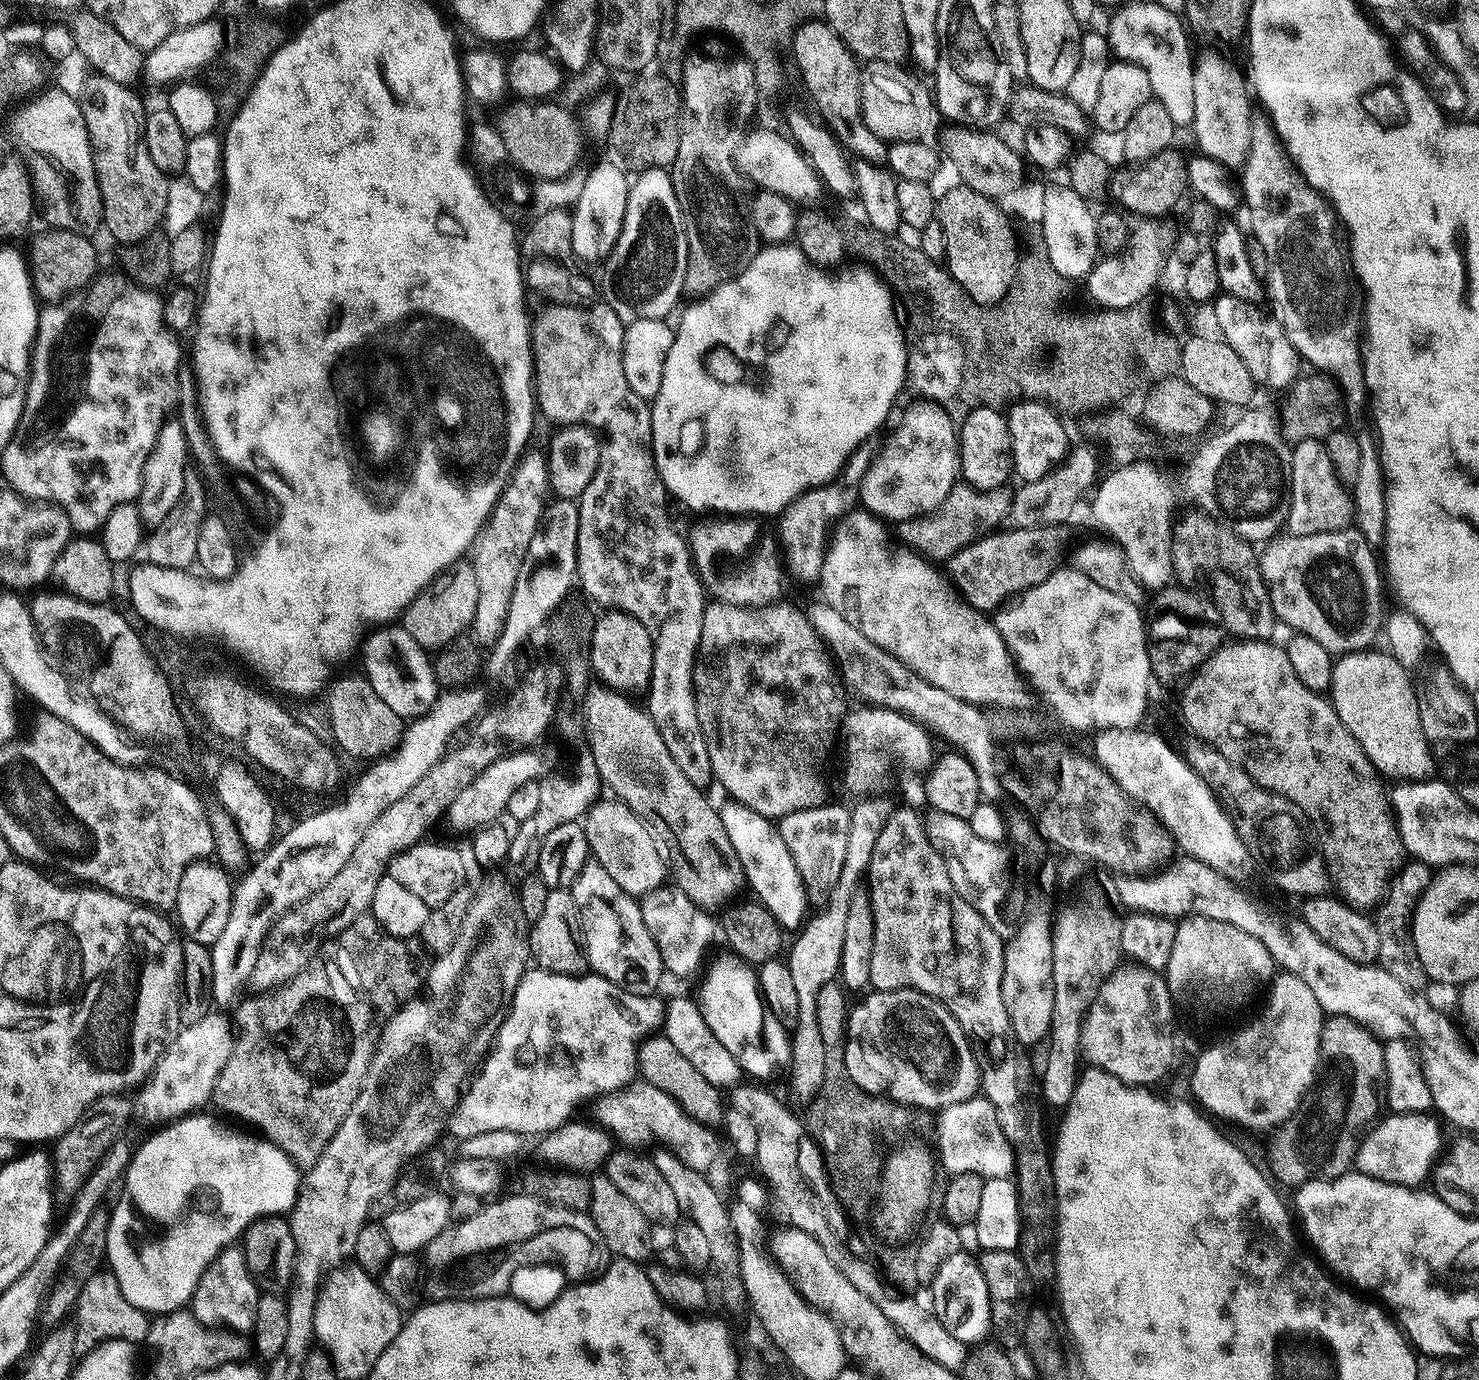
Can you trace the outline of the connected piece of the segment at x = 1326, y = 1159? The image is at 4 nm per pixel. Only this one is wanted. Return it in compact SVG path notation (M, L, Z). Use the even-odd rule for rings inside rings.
M1329 1015L1322 1026L1318 1056L1328 1067L1328 1080L1321 1082L1316 1104L1297 1108L1300 1120L1292 1132L1276 1128L1271 1133L1273 1156L1267 1171L1277 1185L1285 1184L1289 1190L1311 1180L1333 1180L1349 1171L1358 1146L1381 1115L1380 1104L1382 1108L1385 1103L1384 1044L1366 1024Z

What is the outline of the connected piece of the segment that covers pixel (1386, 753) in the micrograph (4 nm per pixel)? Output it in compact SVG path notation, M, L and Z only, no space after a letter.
M1384 650L1376 651L1349 652L1341 655L1333 663L1330 703L1336 709L1338 718L1342 718L1346 730L1354 734L1354 738L1360 743L1381 777L1393 776L1393 781L1396 782L1419 782L1429 779L1433 775L1432 756L1428 753L1430 741L1426 738L1422 722L1419 720L1414 680L1408 677L1409 669L1401 665L1393 655Z

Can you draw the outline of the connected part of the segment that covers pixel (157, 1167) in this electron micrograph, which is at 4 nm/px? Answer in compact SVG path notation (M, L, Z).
M193 1114L185 1116L184 1119L173 1120L167 1126L161 1127L154 1136L150 1137L140 1149L136 1148L131 1153L131 1160L122 1175L124 1189L120 1192L120 1201L116 1209L111 1209L108 1217L108 1237L106 1238L107 1267L118 1278L118 1286L122 1286L122 1294L126 1294L126 1302L138 1306L143 1312L149 1314L163 1314L183 1309L191 1301L195 1294L195 1288L203 1272L211 1266L224 1248L235 1245L243 1237L245 1230L253 1220L261 1216L278 1216L288 1214L295 1205L296 1196L299 1194L302 1172L296 1167L294 1161L285 1152L278 1150L271 1142L256 1134L247 1131L235 1132L223 1124L223 1119L215 1120L212 1116L204 1114Z

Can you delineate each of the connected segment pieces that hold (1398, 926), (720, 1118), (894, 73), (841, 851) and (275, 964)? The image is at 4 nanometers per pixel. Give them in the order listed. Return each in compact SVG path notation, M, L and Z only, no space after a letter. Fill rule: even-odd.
M1409 859L1392 879L1388 893L1374 912L1378 930L1378 964L1395 981L1400 982L1411 992L1419 992L1424 988L1423 984L1429 983L1428 975L1422 970L1422 962L1418 962L1418 954L1412 941L1412 915L1416 912L1416 903L1430 886L1433 875L1433 865Z
M652 1035L656 1036L650 1037L645 1044L643 1041L638 1048L639 1075L646 1082L650 1082L650 1086L658 1086L662 1094L670 1094L670 1098L674 1098L674 1102L678 1102L678 1106L682 1106L682 1110L686 1110L690 1118L707 1128L719 1129L724 1123L726 1111L725 1097L724 1100L720 1097L723 1096L721 1089L708 1082L705 1075L665 1035Z
M869 60L860 69L860 109L864 115L866 126L881 142L898 140L924 140L932 132L932 119L937 119L938 113L931 91L924 89L924 84L916 76L907 72L907 67L881 60Z
M825 802L818 805L816 808L798 810L798 813L800 816L796 816L794 813L790 813L780 818L778 820L778 827L780 833L782 834L782 842L786 842L786 850L790 850L790 858L794 858L794 866L798 868L798 874L802 878L802 882L804 883L804 890L808 895L809 901L811 901L813 905L818 904L817 906L820 906L829 899L829 892L835 888L836 883L839 881L839 876L842 874L843 862L845 862L847 859L847 842L849 840L849 832L852 828L852 817L848 808L844 809L842 805L832 804L832 802Z
M412 792L402 794L397 802L366 825L366 832L354 848L354 853L347 859L342 870L330 878L320 890L315 891L310 898L296 904L284 912L273 923L268 935L262 942L256 964L252 968L246 986L254 994L263 994L284 985L294 975L308 964L316 954L325 934L328 924L336 917L337 929L352 924L354 918L365 915L372 905L375 887L385 875L388 861L419 843L427 831L434 826L428 816L412 816Z

